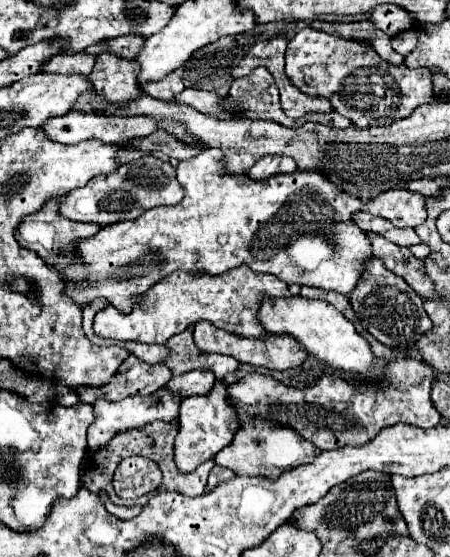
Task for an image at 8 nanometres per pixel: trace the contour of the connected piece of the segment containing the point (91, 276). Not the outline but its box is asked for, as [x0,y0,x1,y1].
[61,149,427,313]

